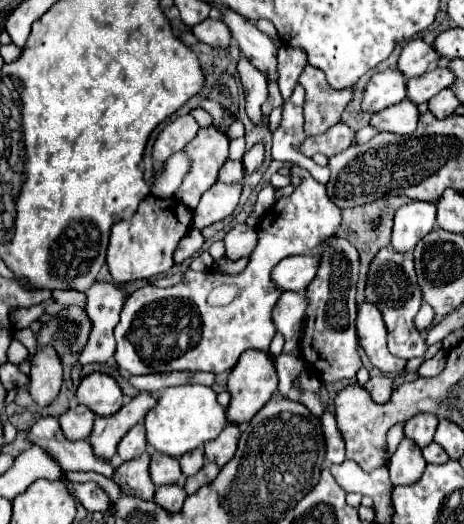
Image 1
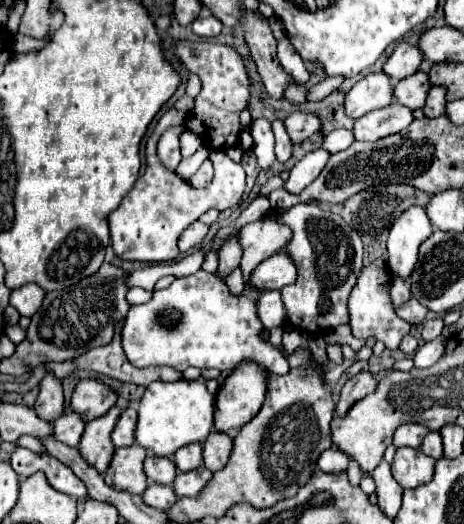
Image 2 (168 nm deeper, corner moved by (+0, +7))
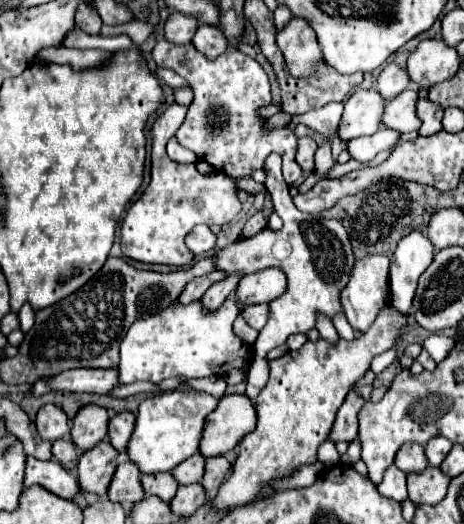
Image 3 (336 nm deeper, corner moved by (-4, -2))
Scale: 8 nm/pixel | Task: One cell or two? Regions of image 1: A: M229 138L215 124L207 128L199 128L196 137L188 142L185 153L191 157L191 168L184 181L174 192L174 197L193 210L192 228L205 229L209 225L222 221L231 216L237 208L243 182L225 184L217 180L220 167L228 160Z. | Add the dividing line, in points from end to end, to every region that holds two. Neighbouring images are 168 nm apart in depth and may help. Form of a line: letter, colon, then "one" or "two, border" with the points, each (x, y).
A: two, border (217, 181), (201, 195), (193, 209)

